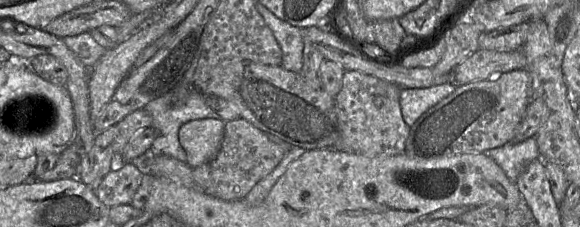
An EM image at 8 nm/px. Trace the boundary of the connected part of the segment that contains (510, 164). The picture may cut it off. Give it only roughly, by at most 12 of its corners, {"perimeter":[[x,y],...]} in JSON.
{"perimeter":[[535,136],[484,153],[516,182],[540,157]]}

